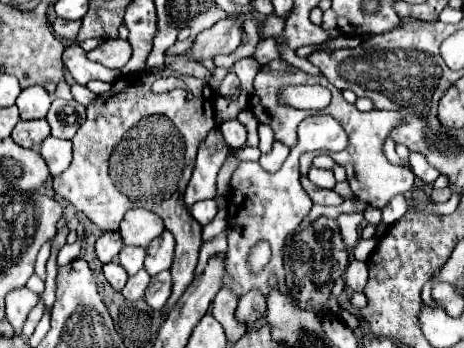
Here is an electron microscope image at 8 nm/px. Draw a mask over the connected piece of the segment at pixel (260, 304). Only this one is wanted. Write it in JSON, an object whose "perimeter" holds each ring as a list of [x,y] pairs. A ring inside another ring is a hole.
{"perimeter":[[[250,290],[248,294],[244,294],[240,298],[236,316],[238,316],[238,320],[254,324],[262,316],[264,310],[266,310],[266,296],[260,290]]]}

